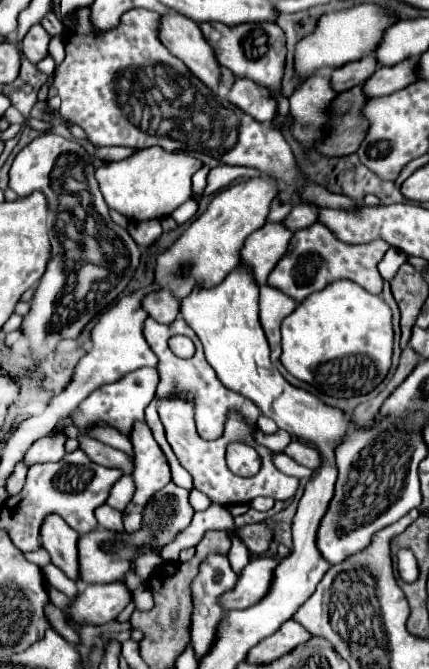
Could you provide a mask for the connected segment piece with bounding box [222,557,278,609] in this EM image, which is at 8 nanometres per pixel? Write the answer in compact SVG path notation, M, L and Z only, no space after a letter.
M258 557L250 561L244 567L234 591L230 591L230 595L226 595L222 603L226 603L226 607L230 609L248 609L254 603L262 601L270 591L276 565L278 561L274 557Z

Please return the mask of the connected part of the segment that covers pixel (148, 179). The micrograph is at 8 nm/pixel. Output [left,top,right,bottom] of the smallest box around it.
[96,147,200,221]

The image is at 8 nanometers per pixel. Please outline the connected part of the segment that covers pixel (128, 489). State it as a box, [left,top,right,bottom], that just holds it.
[108,475,134,511]

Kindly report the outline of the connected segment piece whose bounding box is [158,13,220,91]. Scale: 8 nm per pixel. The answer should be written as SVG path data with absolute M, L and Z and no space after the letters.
M166 13L160 17L158 39L172 55L182 59L184 65L202 83L216 91L220 79L220 65L214 59L214 51L210 51L206 39L202 39L202 33L198 31L198 25L194 21L178 13Z

